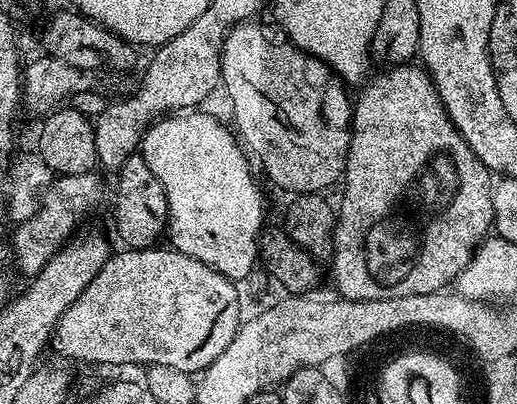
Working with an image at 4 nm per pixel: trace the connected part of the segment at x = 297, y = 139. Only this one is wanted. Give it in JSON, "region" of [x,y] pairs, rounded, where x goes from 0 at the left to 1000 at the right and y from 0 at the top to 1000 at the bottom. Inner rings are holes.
{"region":[[[503,50],[474,52],[456,59],[443,79],[433,99],[431,124],[427,126],[427,193],[431,218],[437,218],[447,267],[451,272],[451,300],[460,339],[472,351],[472,359],[484,371],[484,379],[497,386],[509,411],[511,433],[520,436],[522,446],[547,470],[563,473],[563,480],[584,478],[627,478],[627,465],[636,465],[644,453],[658,448],[667,433],[667,403],[675,389],[675,354],[679,351],[679,332],[683,329],[683,257],[679,238],[671,225],[669,210],[663,205],[658,188],[632,166],[617,144],[609,144],[600,129],[590,129],[584,119],[574,119],[557,97],[557,89],[542,62],[522,54],[501,54]]]}

